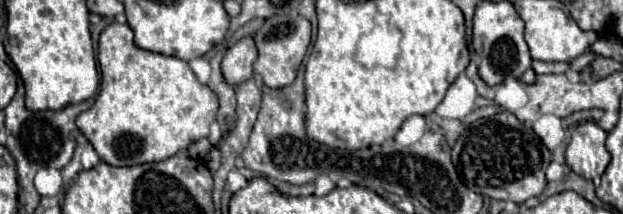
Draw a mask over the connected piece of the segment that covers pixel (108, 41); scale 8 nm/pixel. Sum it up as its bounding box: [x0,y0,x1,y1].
[76,23,218,165]

